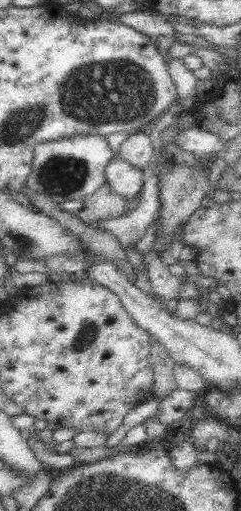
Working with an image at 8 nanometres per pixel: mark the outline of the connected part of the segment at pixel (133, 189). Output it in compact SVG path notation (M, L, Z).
M118 155L113 156L105 168L106 183L115 194L131 199L135 198L139 188L144 185L143 174L143 170L131 167Z

